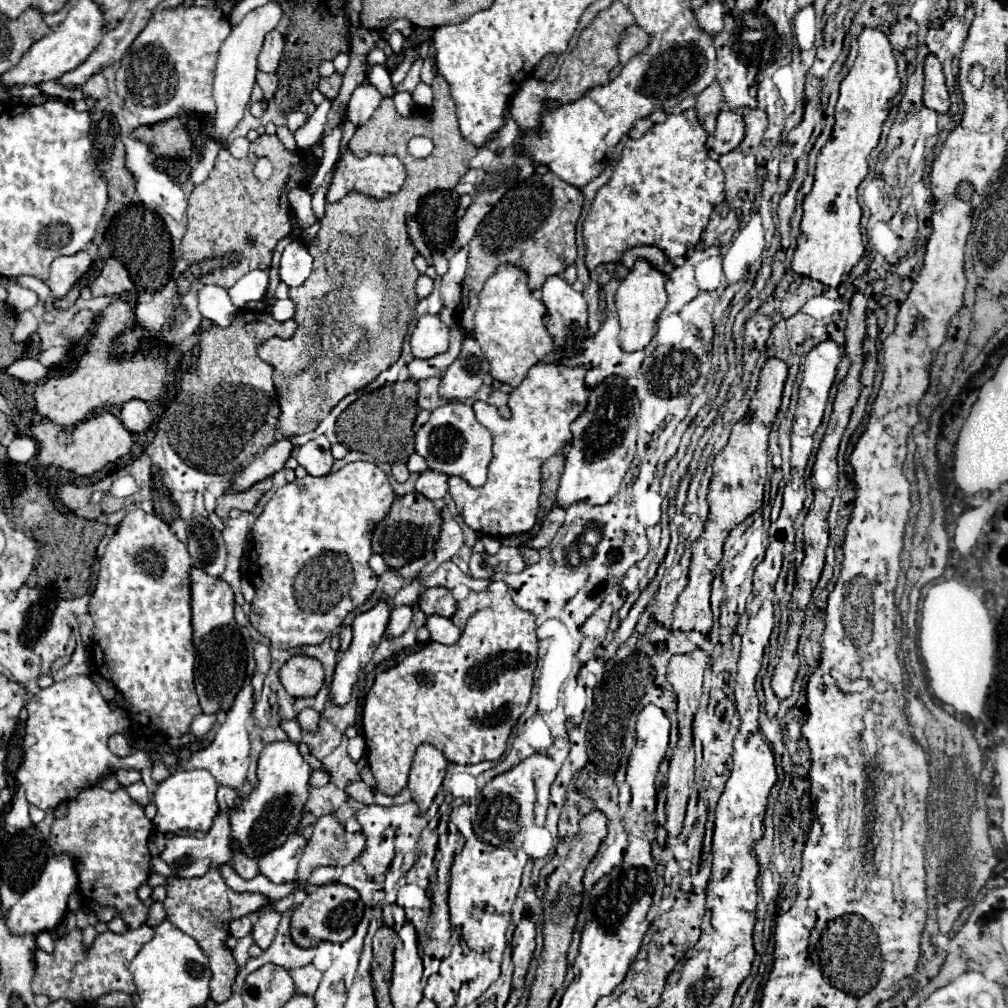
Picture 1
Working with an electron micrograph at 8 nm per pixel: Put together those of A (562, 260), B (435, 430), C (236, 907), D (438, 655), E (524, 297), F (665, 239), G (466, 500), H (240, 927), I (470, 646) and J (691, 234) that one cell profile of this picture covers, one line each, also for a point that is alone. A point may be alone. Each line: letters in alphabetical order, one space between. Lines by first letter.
A
B
C
D I
E
F J
G
H

